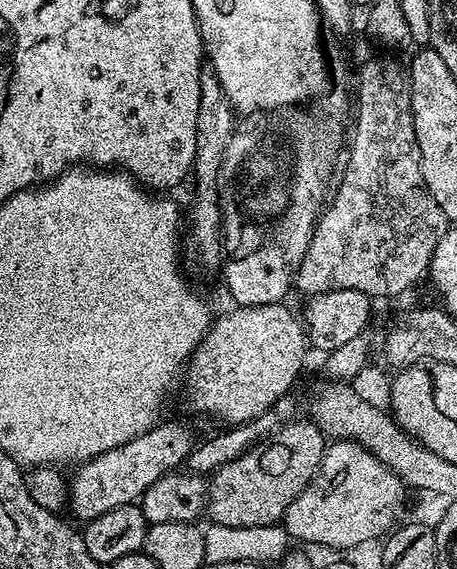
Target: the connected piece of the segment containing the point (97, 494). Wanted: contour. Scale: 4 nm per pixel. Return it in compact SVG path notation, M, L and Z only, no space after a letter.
M171 420L160 422L145 434L117 446L113 450L94 456L86 464L78 465L75 481L69 484L69 512L80 522L101 518L117 506L142 501L145 490L165 474L176 471L186 461L187 455L196 446L195 432L187 424Z

